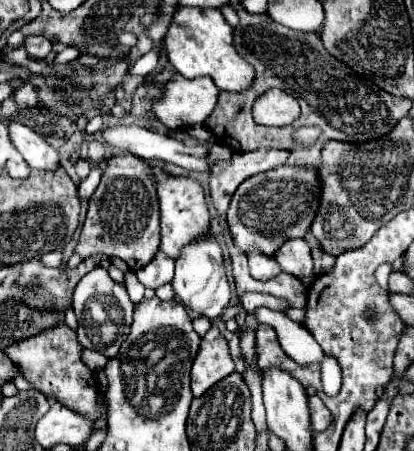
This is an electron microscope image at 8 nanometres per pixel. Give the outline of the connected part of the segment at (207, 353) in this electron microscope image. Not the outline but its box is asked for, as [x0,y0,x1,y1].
[191,326,233,398]

